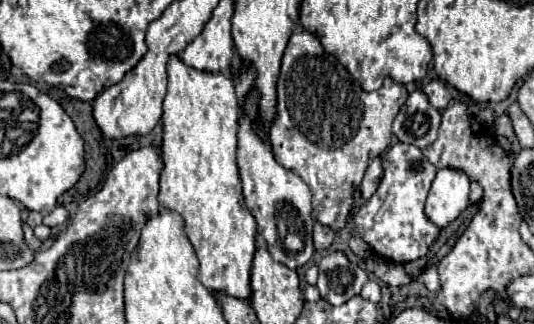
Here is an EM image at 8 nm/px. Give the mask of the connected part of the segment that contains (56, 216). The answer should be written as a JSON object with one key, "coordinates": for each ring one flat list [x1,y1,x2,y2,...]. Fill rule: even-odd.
{"coordinates":[[59,205,55,211,51,211,45,219,43,219,43,223,45,225,49,225,49,227,55,227,55,225,61,225,61,223,65,223,65,219,67,219,67,209,63,207,63,205]]}

